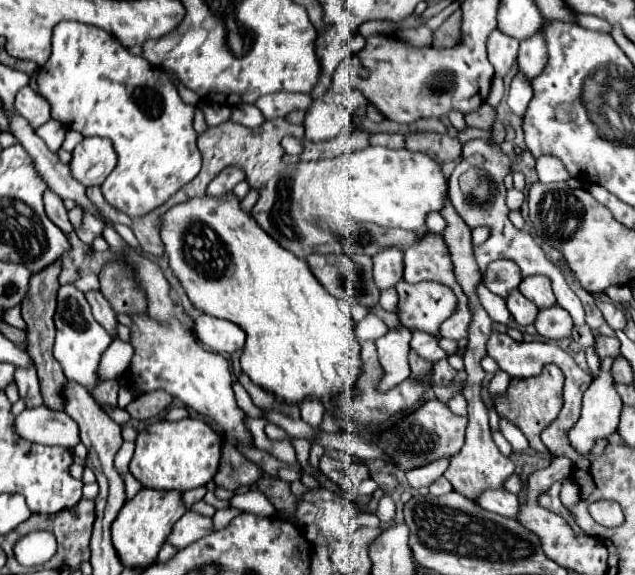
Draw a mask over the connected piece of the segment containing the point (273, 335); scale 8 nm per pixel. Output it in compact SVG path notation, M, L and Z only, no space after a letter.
M225 193L223 197L201 195L171 207L161 215L161 239L165 243L169 267L181 281L189 301L211 317L237 323L247 333L241 367L253 383L275 393L285 403L299 403L307 395L327 399L337 393L353 391L361 373L361 347L351 317L337 309L337 299L319 285L307 261L271 239L253 215L241 207L235 193Z

